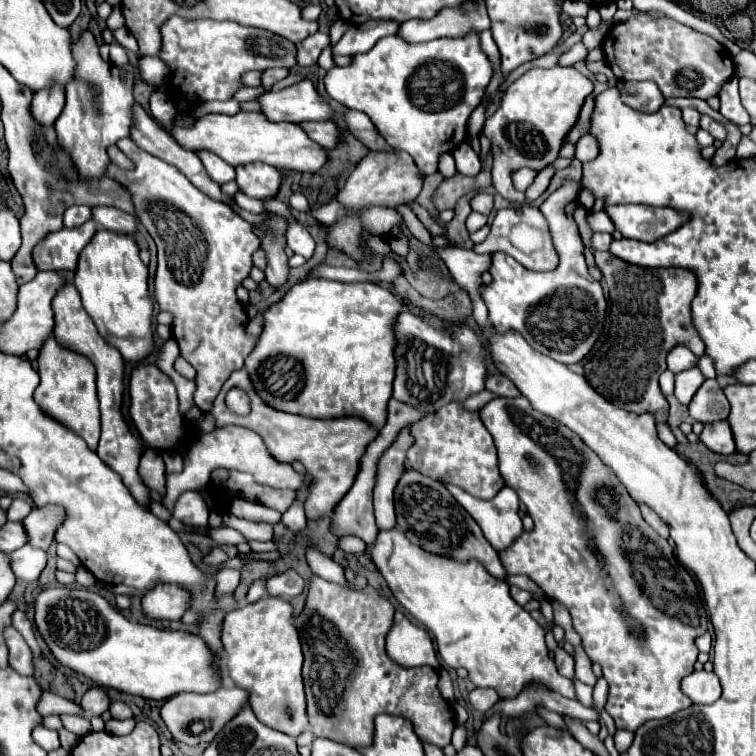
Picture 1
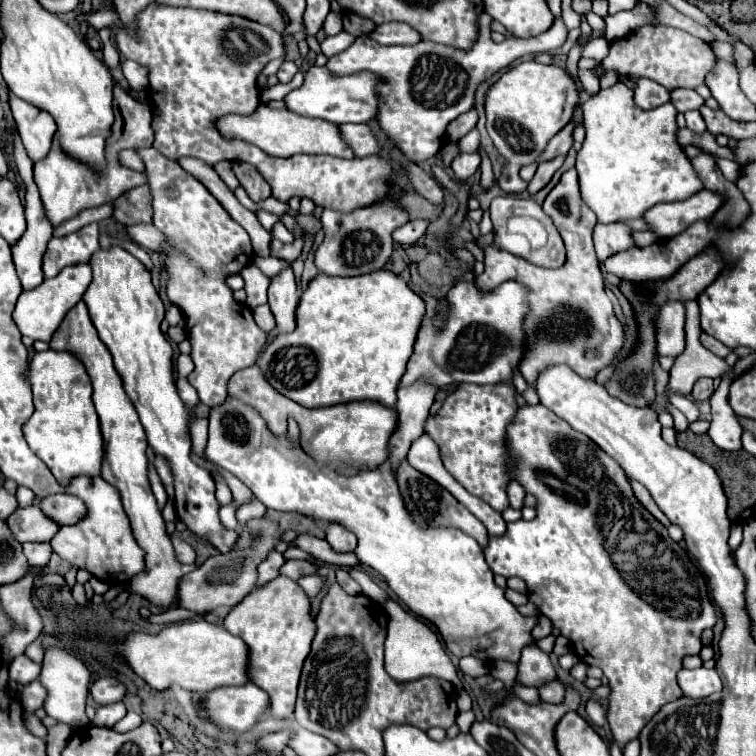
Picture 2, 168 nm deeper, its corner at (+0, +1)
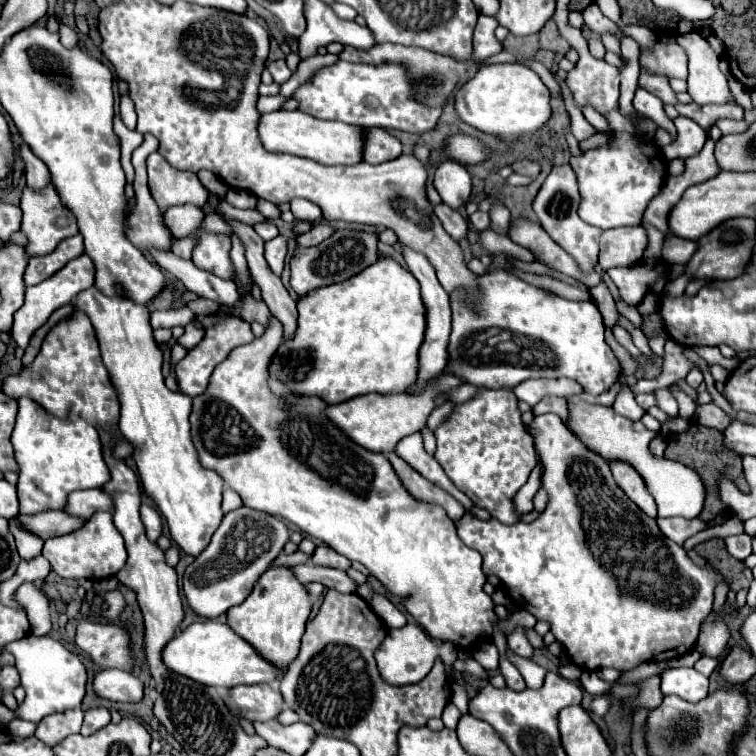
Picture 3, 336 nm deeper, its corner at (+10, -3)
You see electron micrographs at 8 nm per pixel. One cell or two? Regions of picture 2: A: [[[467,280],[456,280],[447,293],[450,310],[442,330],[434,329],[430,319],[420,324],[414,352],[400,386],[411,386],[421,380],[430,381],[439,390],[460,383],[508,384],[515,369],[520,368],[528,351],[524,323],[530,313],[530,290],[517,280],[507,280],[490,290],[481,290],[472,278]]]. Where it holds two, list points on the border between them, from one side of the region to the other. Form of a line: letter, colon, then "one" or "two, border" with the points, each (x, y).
A: one

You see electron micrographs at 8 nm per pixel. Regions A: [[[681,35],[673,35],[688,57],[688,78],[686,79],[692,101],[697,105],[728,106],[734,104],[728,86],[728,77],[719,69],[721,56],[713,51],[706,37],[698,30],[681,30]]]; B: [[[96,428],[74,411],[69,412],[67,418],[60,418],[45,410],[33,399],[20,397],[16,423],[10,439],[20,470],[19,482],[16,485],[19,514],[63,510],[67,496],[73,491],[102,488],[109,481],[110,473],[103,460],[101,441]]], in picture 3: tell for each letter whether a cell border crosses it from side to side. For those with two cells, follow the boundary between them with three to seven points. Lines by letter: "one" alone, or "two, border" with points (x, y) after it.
A: one
B: one

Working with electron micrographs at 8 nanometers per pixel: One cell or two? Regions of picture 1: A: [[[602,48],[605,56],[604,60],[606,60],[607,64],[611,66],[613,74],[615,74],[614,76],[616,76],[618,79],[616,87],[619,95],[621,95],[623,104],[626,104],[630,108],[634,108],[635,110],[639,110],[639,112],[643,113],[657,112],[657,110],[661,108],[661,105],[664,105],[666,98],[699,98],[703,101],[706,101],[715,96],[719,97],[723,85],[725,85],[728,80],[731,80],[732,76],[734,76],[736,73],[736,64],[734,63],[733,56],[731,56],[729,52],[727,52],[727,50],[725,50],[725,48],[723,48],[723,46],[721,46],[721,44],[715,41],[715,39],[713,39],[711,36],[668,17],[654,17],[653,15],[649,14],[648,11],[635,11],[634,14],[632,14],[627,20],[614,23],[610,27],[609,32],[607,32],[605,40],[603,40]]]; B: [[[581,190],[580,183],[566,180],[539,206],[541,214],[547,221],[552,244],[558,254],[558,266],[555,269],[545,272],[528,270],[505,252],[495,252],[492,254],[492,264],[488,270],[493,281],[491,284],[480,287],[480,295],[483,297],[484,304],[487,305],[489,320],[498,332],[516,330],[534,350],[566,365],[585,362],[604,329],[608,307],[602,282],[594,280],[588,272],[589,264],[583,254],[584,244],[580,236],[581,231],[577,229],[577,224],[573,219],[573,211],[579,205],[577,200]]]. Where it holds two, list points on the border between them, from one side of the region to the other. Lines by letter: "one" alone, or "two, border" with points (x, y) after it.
A: two, border (618, 81), (652, 81), (665, 98)
B: one

